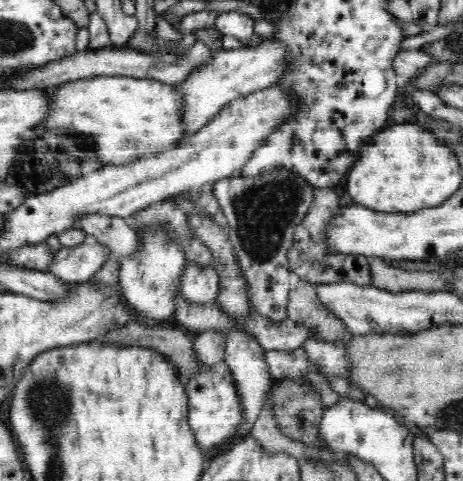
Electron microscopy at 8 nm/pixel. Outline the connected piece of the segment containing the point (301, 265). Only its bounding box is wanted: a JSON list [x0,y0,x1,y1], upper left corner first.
[287,189,372,286]

